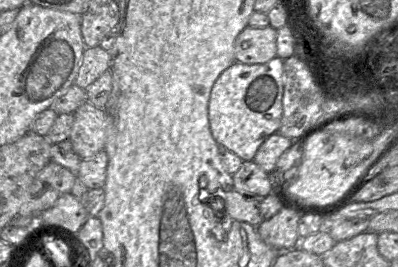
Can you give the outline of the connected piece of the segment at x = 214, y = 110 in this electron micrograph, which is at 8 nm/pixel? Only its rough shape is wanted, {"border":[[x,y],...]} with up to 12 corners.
{"border":[[283,59],[234,62],[209,98],[213,138],[243,161],[278,132]]}

